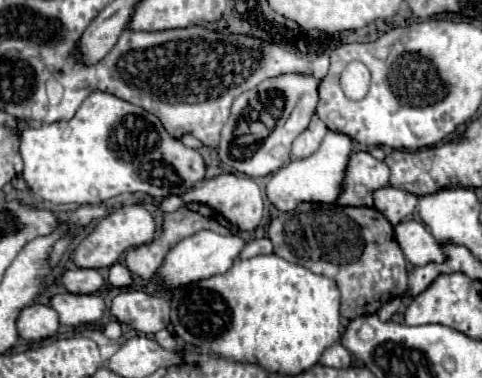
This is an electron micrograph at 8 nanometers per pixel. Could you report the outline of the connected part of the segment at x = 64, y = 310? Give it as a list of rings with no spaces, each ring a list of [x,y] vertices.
[[[62,293],[52,297],[52,309],[60,315],[62,325],[80,325],[80,323],[96,323],[104,317],[106,305],[100,295],[74,295]]]

